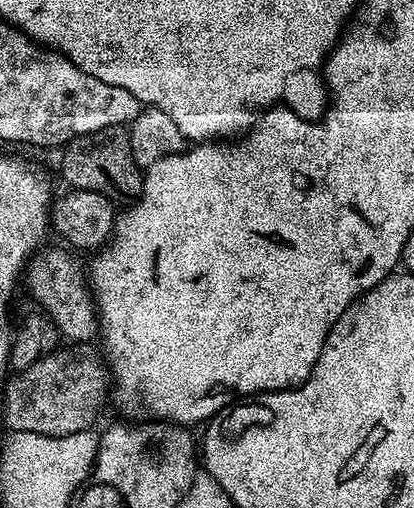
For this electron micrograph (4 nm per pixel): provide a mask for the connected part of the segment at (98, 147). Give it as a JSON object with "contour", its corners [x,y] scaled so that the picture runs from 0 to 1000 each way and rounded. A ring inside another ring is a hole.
{"contour":[[[266,250],[234,262],[205,262],[171,274],[150,291],[152,315],[143,321],[143,337],[162,358],[164,370],[215,380],[244,380],[273,396],[336,390],[345,370],[348,339],[321,317],[321,285],[316,260],[307,250]]]}

